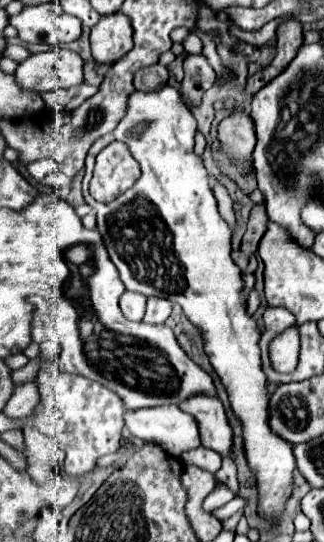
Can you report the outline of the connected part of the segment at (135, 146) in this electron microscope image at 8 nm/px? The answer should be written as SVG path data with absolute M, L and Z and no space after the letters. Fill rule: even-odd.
M164 85L160 91L154 91L154 93L142 93L142 91L132 93L130 101L128 101L128 111L126 111L124 119L118 123L116 131L112 135L98 139L92 145L92 149L88 151L82 193L84 193L86 203L96 209L98 231L104 239L104 245L108 249L112 263L120 271L120 279L126 285L126 289L134 291L134 293L142 293L146 297L150 297L150 295L168 297L170 301L178 303L184 309L184 315L190 319L190 323L194 323L194 327L198 327L198 331L202 331L204 351L206 351L216 375L220 377L222 385L226 387L228 401L230 401L234 415L242 423L244 455L246 455L246 463L256 479L256 489L258 489L258 515L262 519L266 519L268 523L276 525L286 509L286 501L292 495L296 459L292 455L292 443L282 439L280 435L276 435L268 423L270 393L268 393L268 385L266 385L266 373L262 371L260 347L258 347L262 331L258 329L258 323L246 311L246 301L242 297L242 291L244 291L242 271L230 257L232 229L220 217L216 199L210 189L208 171L202 163L202 157L194 153L194 133L196 133L196 119L190 113L190 109L182 105L180 93L174 87ZM142 121L148 123L144 133L138 139L128 137L128 131ZM112 141L122 141L128 145L130 153L142 167L142 177L136 181L134 187L130 187L122 197L114 199L112 203L98 203L90 197L88 183L92 179L96 155Z

